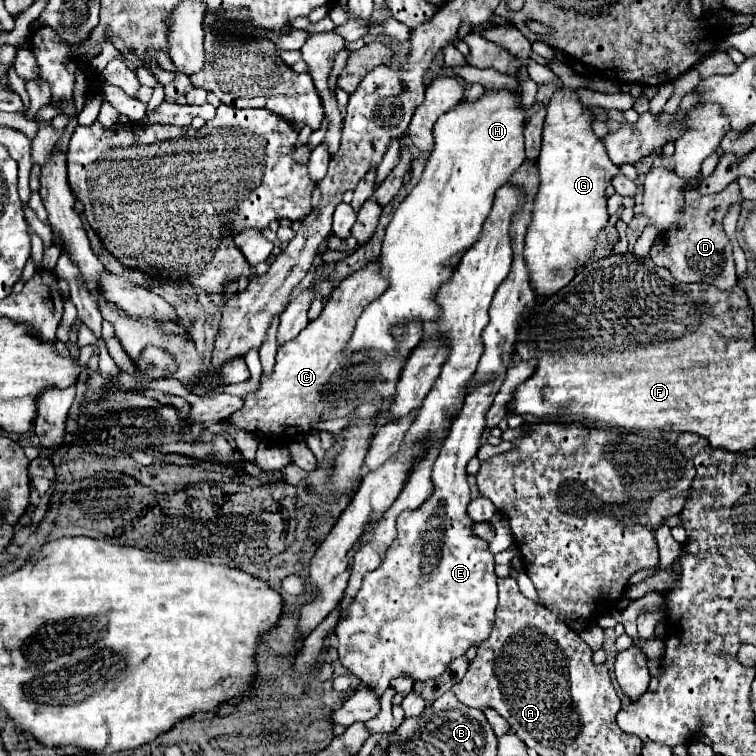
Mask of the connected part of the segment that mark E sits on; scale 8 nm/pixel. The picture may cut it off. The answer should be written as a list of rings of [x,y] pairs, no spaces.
[[[525,164],[511,176],[513,184],[521,184],[525,188],[525,208],[513,216],[513,268],[505,278],[505,284],[497,288],[493,304],[489,308],[491,322],[483,332],[483,354],[477,368],[477,378],[489,376],[489,382],[475,388],[469,396],[465,396],[465,408],[457,420],[453,420],[449,436],[441,446],[441,456],[437,456],[433,464],[433,496],[425,500],[425,504],[413,512],[401,512],[397,518],[397,540],[387,552],[385,562],[363,576],[363,586],[345,610],[345,620],[335,626],[337,634],[337,650],[341,664],[355,676],[361,678],[377,696],[381,696],[389,682],[397,676],[407,676],[411,680],[427,680],[441,676],[449,662],[457,656],[463,656],[473,644],[481,644],[487,640],[497,608],[497,574],[493,570],[495,558],[489,552],[489,544],[479,536],[473,536],[473,520],[469,520],[467,506],[471,500],[465,466],[477,454],[481,446],[481,436],[485,430],[485,412],[489,404],[493,404],[493,396],[499,392],[505,372],[511,366],[511,354],[517,334],[519,314],[533,306],[535,296],[529,288],[529,270],[525,268],[525,258],[521,256],[521,248],[525,242],[525,228],[529,228],[529,208],[533,208],[533,196],[537,194],[537,164],[533,168],[525,168]]]

